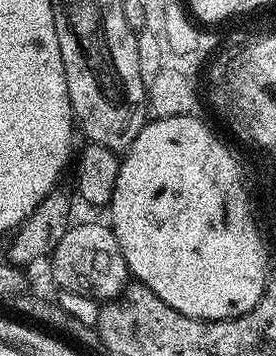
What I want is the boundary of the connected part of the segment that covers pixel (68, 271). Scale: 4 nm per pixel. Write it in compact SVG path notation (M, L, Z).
M93 221L86 225L70 224L63 239L59 239L53 249L52 261L53 281L59 288L77 297L90 297L96 303L116 301L131 284L131 274L123 259L123 251L108 224L96 225Z

